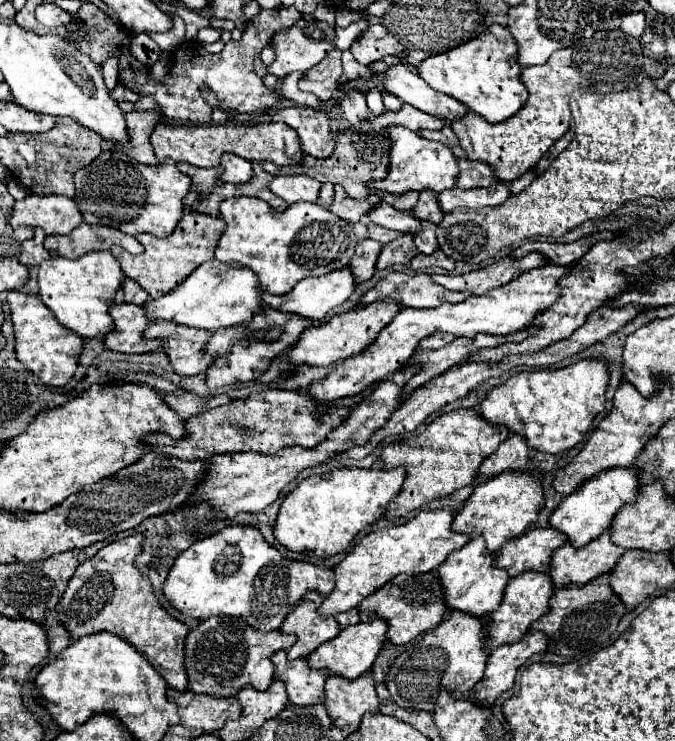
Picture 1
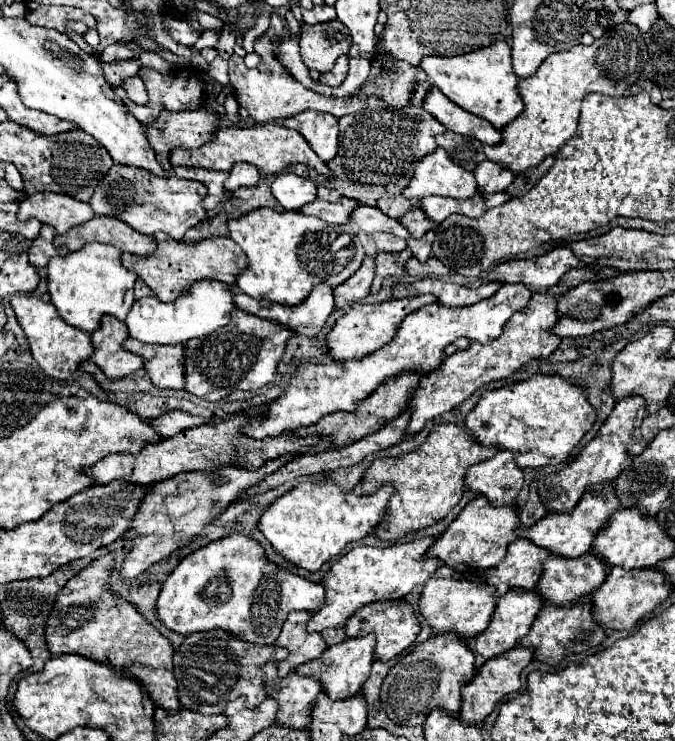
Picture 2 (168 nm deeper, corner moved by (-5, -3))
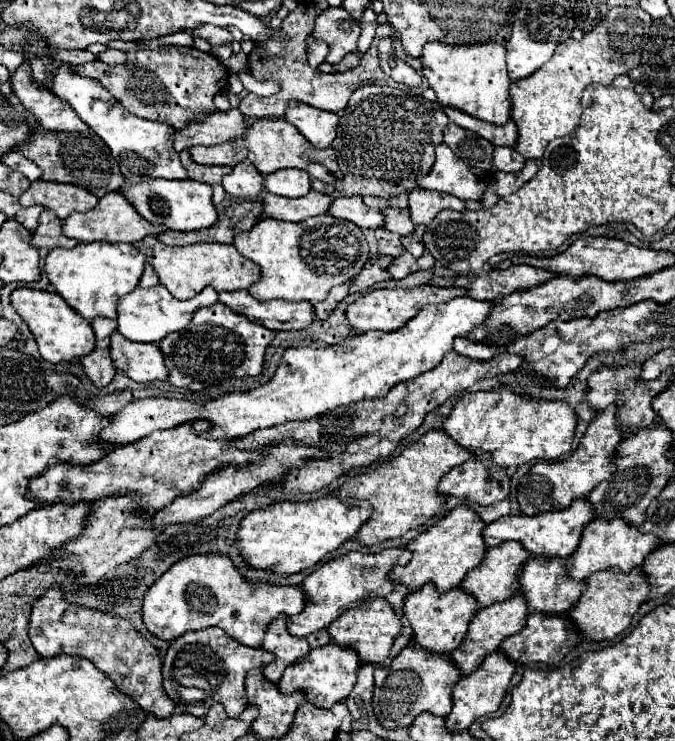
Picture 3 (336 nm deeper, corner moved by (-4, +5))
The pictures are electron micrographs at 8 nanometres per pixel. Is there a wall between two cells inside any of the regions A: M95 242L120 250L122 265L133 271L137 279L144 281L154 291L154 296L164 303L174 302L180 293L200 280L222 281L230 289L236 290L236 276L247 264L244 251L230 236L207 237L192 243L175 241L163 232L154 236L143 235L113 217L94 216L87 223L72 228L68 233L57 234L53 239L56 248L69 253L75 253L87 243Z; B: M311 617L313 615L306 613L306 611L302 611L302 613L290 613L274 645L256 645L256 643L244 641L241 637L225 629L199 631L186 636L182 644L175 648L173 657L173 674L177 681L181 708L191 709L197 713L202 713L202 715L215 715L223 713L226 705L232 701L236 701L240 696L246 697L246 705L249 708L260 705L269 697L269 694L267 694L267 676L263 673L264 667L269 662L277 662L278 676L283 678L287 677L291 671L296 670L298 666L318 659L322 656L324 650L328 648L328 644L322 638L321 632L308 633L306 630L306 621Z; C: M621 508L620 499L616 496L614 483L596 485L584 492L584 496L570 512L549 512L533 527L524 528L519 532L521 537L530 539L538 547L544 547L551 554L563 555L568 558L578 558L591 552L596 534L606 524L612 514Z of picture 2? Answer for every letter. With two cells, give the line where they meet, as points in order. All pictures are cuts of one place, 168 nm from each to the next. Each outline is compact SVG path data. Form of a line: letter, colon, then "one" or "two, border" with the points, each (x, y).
A: two, border (154, 236), (153, 239), (156, 246), (151, 253), (139, 255), (127, 251), (122, 252)
B: two, border (274, 644), (283, 646), (288, 652), (283, 659), (277, 662)
C: one

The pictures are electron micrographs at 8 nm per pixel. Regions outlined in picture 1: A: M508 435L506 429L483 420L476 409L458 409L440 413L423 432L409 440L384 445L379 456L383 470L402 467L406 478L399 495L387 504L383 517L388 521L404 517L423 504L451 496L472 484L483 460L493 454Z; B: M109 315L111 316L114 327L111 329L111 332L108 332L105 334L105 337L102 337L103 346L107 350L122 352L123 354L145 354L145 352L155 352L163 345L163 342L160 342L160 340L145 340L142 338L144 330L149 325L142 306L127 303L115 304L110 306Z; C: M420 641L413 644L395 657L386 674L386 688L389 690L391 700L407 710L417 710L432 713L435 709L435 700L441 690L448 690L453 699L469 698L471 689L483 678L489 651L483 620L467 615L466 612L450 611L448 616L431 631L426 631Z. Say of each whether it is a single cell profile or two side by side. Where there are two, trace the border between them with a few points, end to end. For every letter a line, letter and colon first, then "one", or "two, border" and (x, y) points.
A: one
B: one
C: one

